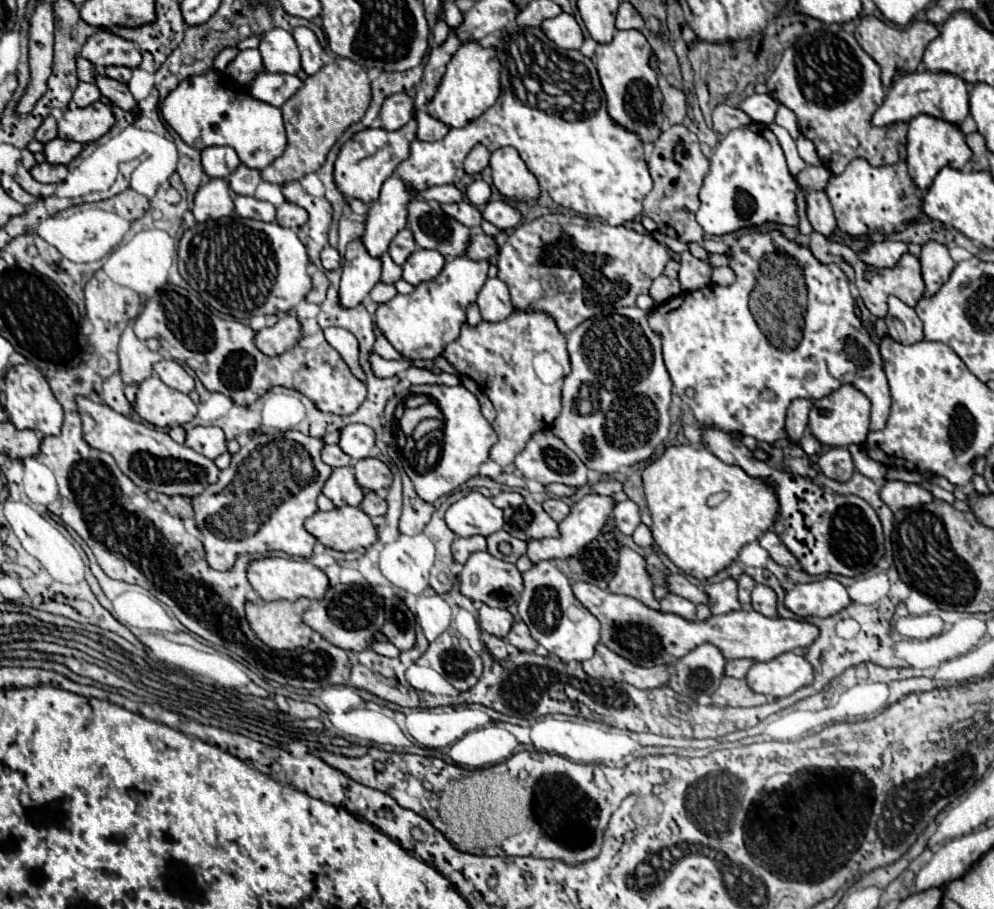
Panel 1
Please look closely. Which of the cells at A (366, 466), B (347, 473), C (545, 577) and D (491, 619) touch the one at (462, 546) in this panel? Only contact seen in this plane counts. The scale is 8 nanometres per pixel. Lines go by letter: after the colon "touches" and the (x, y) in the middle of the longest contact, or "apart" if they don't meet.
A: apart
B: apart
C: apart
D: apart

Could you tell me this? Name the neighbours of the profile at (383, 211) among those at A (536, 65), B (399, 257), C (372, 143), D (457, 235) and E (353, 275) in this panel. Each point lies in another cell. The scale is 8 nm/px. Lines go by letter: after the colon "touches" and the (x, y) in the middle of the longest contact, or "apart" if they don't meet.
A: touches (403, 181)
B: touches (394, 236)
C: touches (380, 190)
D: touches (406, 214)
E: touches (366, 251)

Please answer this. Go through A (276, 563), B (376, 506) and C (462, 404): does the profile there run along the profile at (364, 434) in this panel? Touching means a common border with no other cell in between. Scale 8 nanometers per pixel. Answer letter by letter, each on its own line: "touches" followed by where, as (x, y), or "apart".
A: apart
B: apart
C: apart

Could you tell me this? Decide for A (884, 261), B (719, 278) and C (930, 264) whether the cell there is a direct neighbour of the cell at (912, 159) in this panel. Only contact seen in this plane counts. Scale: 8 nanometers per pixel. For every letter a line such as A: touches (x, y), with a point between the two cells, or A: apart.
A: apart
B: apart
C: apart

